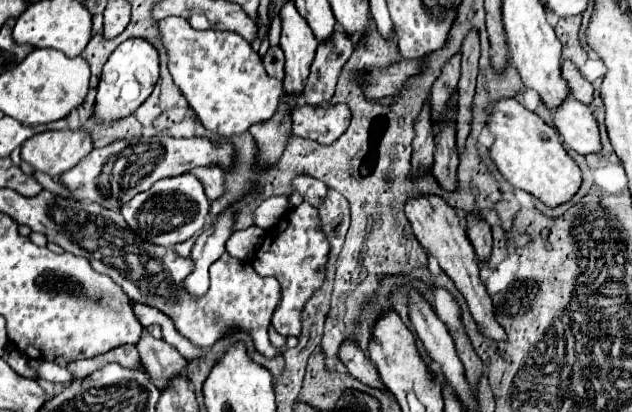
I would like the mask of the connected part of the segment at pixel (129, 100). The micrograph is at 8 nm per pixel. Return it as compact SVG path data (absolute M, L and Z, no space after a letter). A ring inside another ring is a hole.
M139 38L125 40L115 48L109 60L103 66L103 74L99 78L97 100L93 108L93 120L99 124L115 124L127 116L131 116L153 92L155 82L159 80L159 56L157 50Z

